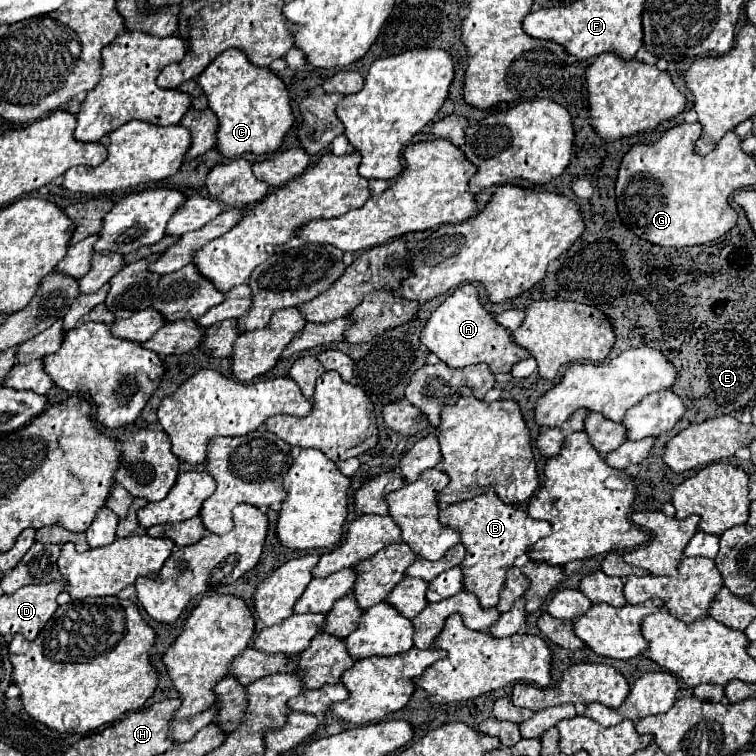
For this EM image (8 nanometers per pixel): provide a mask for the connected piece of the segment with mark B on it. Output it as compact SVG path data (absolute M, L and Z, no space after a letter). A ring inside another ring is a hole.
M493 489L481 493L479 497L445 507L439 519L443 525L459 527L461 543L467 547L467 555L461 563L465 575L465 589L475 593L483 607L497 605L499 593L507 579L507 569L515 565L515 559L519 555L525 555L529 551L529 545L551 533L551 523L535 521L529 517L527 509L499 501Z

